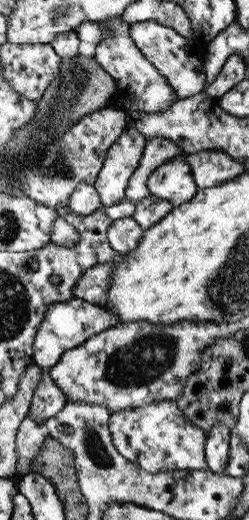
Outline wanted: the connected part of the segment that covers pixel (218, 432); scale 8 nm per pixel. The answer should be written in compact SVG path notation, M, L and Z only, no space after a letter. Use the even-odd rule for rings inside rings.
M223 422L216 424L207 434L207 458L209 470L215 474L225 475L231 457L232 430Z

